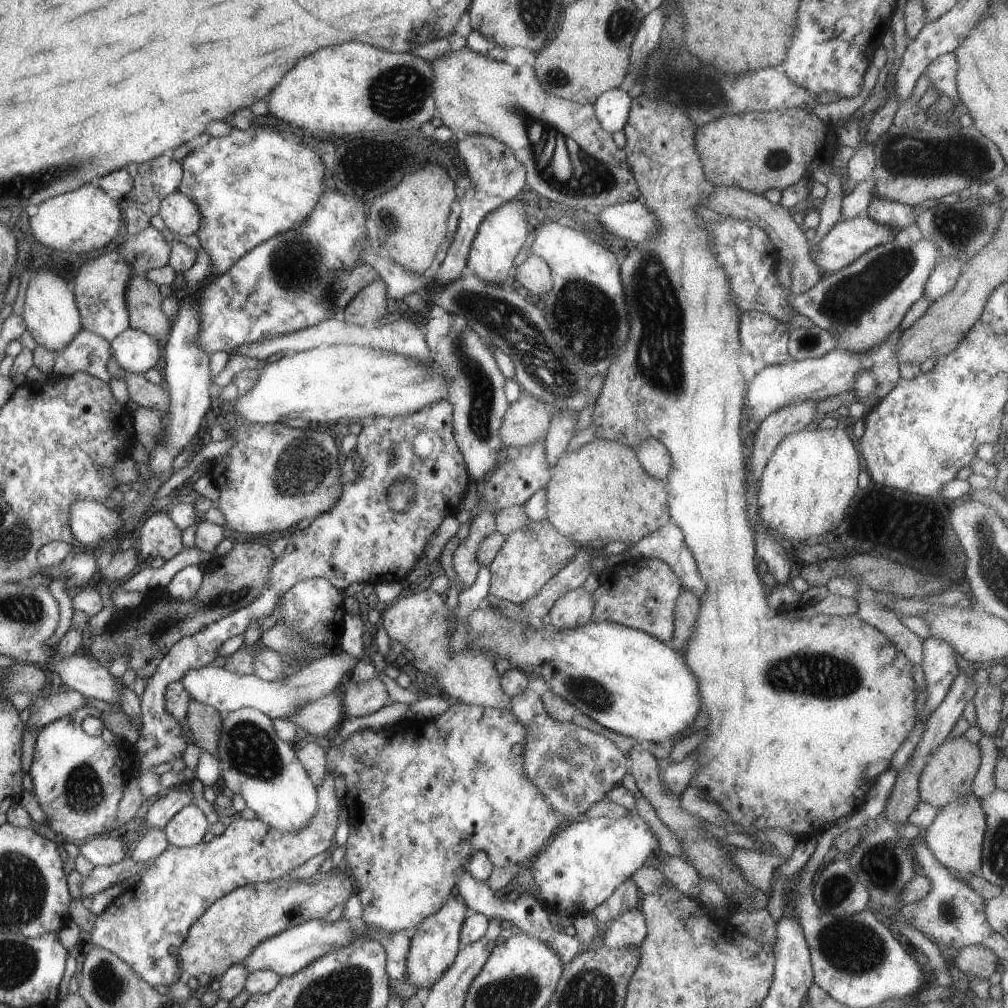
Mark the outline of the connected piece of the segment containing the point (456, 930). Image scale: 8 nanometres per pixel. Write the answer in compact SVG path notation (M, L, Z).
M450 894L438 912L425 918L411 931L411 945L406 957L406 982L416 989L422 989L423 995L429 992L432 986L440 980L445 970L454 962L459 953L459 947L462 945L459 941L461 926L468 914L470 914L470 910L460 897L455 898Z

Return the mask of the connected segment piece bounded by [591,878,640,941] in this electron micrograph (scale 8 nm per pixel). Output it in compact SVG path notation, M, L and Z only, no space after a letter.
M632 878L624 881L600 906L592 910L596 918L598 940L603 940L605 932L610 928L612 920L622 916L626 910L632 910L640 902L640 892Z

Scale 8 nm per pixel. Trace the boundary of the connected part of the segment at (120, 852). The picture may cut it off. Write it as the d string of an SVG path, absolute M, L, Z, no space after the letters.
M98 835L79 847L79 854L95 865L115 865L130 858L126 850L126 842L117 835Z

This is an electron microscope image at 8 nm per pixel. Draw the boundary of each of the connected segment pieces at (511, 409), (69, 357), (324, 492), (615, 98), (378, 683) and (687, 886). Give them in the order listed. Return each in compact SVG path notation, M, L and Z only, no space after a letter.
M532 396L520 398L508 407L501 426L504 447L521 449L547 438L552 409Z
M82 329L62 351L56 354L53 371L60 377L86 373L110 383L107 364L112 358L110 343L99 334Z
M252 423L243 425L229 433L236 438L236 446L222 460L216 461L209 476L220 490L220 498L215 506L226 517L224 527L240 534L272 534L293 530L304 518L313 521L328 512L342 496L342 469L338 461L340 449L334 438L326 432L316 432L310 428L299 430L282 423Z
M620 88L602 93L593 104L602 128L612 134L622 131L629 117L632 99L628 92Z
M378 676L367 681L350 680L345 684L341 696L346 718L366 716L389 704L389 694L384 682Z
M658 854L659 869L665 878L687 897L700 901L700 875L684 858L668 854Z

